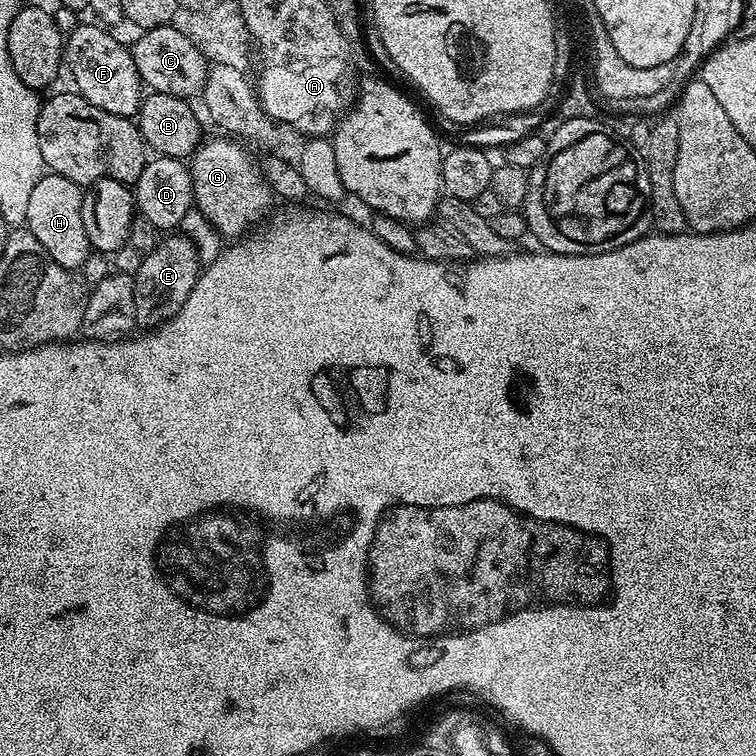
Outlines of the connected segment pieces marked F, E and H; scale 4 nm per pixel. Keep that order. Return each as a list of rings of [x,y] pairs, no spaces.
[[[77,23],[76,28],[66,36],[66,64],[67,67],[72,67],[75,91],[84,96],[86,102],[98,106],[98,110],[135,117],[142,103],[142,81],[134,66],[129,45],[123,44],[118,37],[111,36],[107,27],[91,23]]]
[[[183,234],[165,235],[154,250],[144,253],[142,266],[138,266],[134,284],[134,310],[136,325],[140,330],[159,328],[181,309],[196,285],[200,263],[195,245]]]
[[[45,174],[34,186],[30,203],[26,209],[26,227],[46,246],[46,254],[58,262],[58,266],[80,270],[90,251],[86,238],[86,226],[82,226],[82,202],[84,192],[81,185],[55,174]]]

